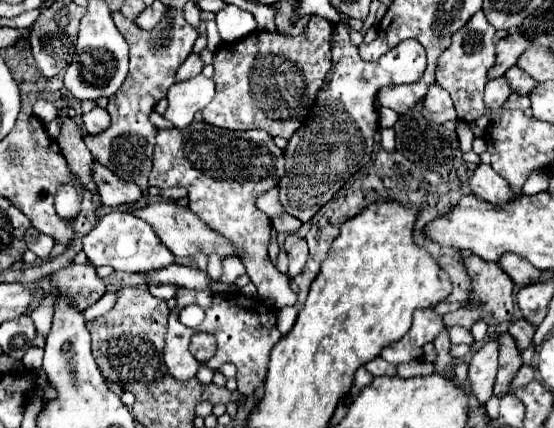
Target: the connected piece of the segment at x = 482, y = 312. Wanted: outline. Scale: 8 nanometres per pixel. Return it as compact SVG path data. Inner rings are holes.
M468 255L464 259L464 265L472 277L472 295L470 295L470 301L484 301L480 307L476 309L466 309L462 307L460 313L446 313L444 315L444 325L446 327L454 327L454 325L462 325L466 329L470 329L476 321L486 321L488 325L500 325L504 321L510 321L512 319L512 311L514 311L514 303L512 303L512 291L514 291L514 281L508 277L508 273L498 265L498 263L492 263L492 261L484 261L476 255Z

